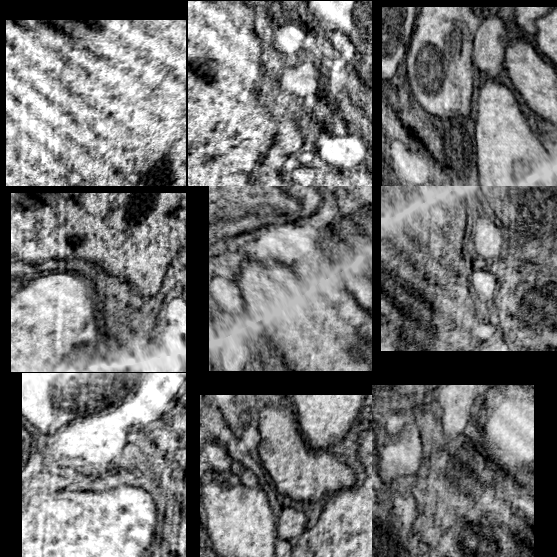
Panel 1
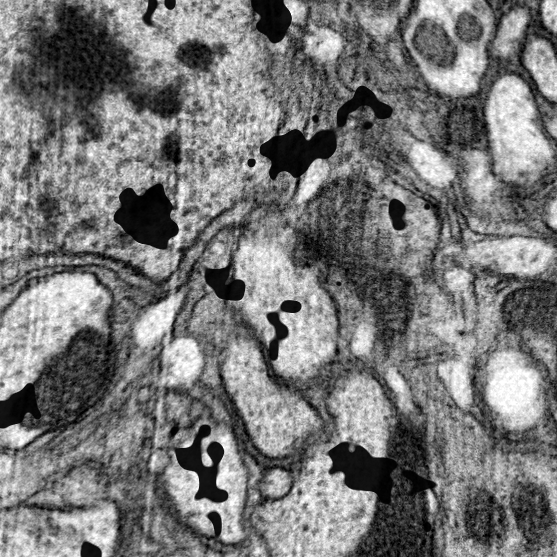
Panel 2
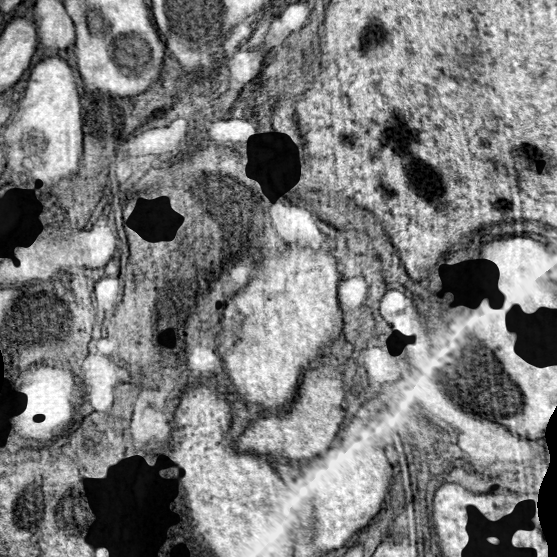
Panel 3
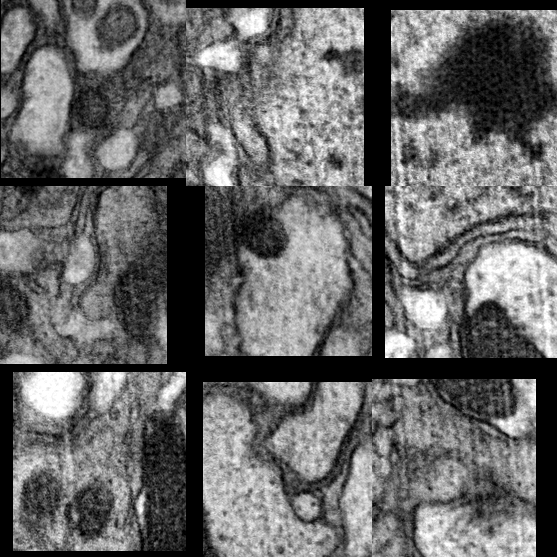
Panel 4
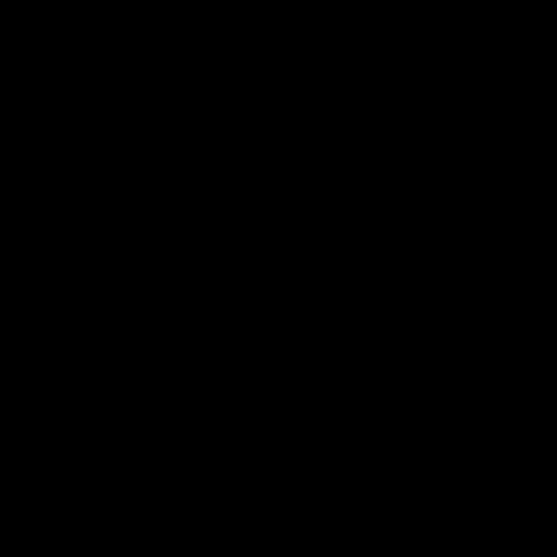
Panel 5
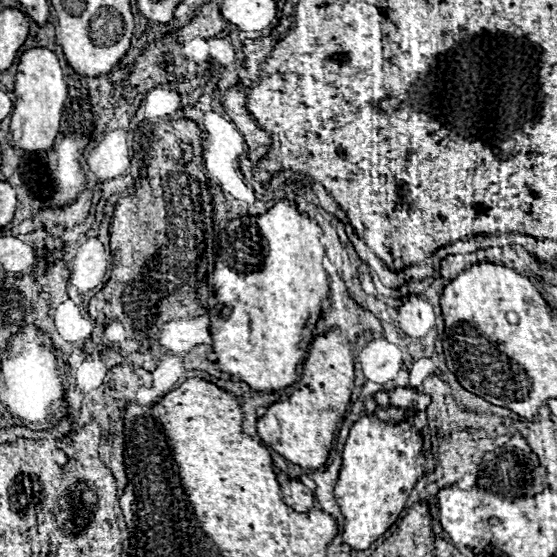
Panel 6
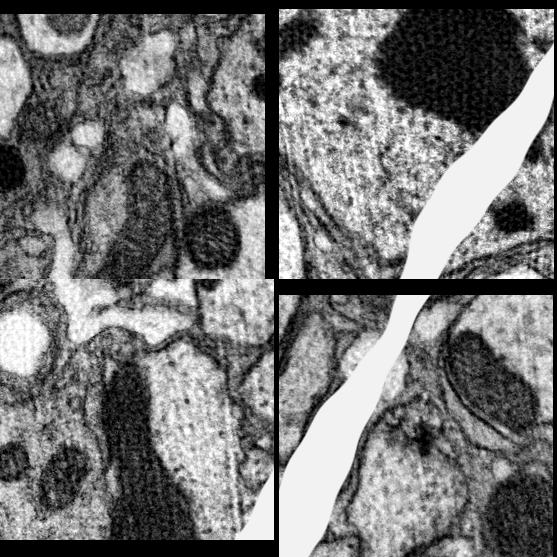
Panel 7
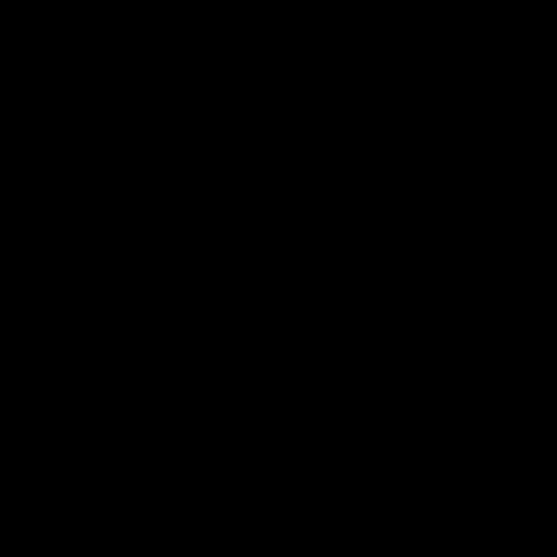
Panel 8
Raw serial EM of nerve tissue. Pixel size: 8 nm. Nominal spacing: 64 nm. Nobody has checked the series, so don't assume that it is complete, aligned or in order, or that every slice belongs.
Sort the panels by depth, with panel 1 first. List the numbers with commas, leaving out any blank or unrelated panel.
1, 3, 2, 4, 6, 7

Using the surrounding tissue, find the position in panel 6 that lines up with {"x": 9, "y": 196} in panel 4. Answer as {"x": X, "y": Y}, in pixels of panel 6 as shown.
{"x": 21, "y": 203}

